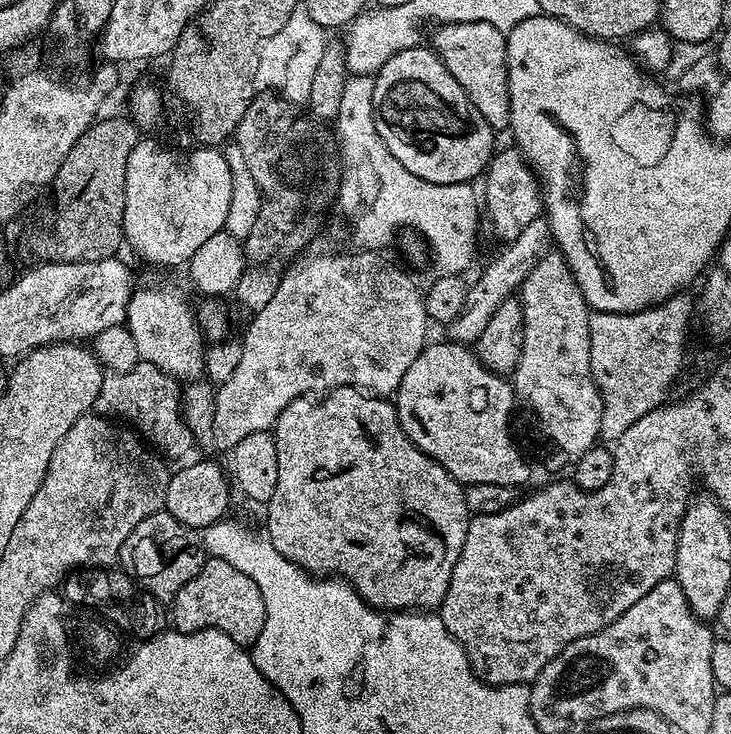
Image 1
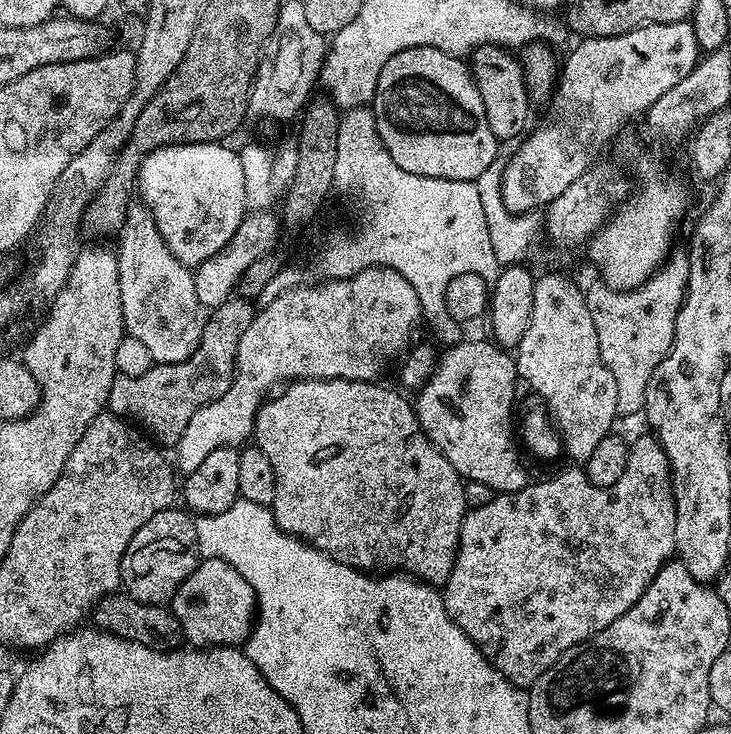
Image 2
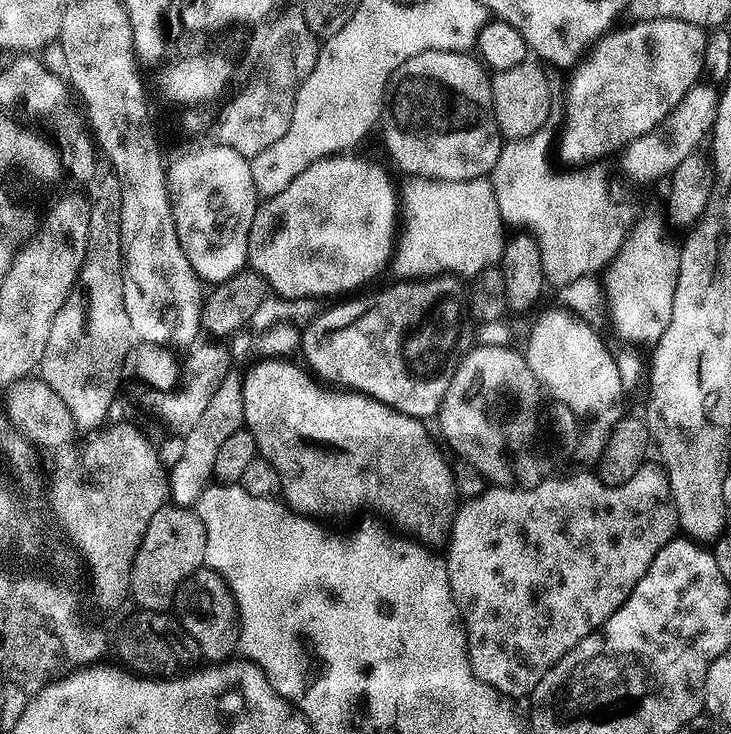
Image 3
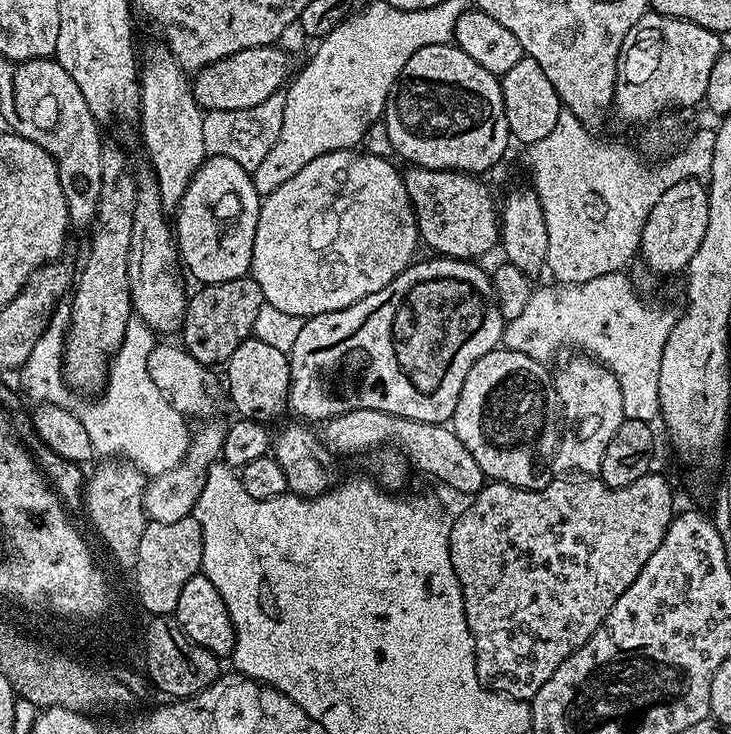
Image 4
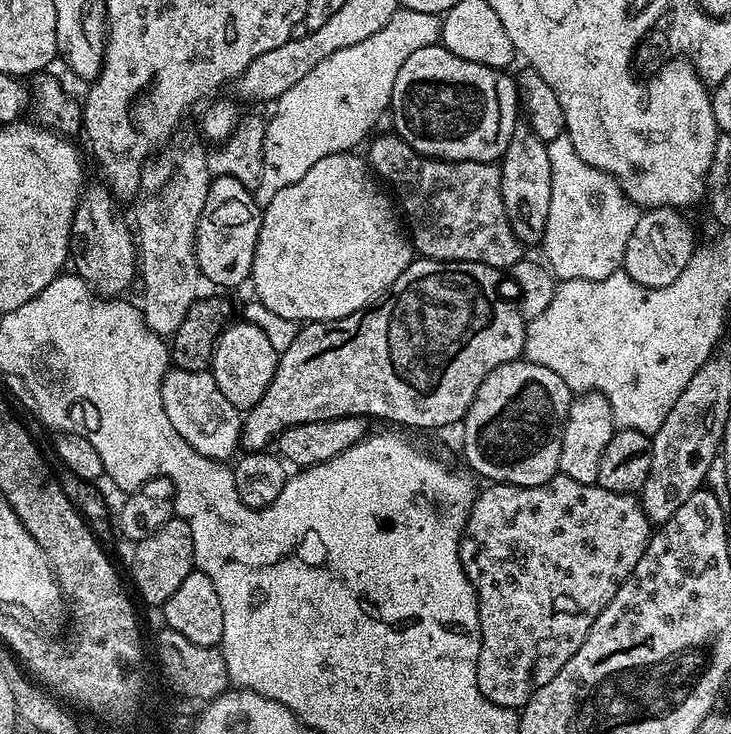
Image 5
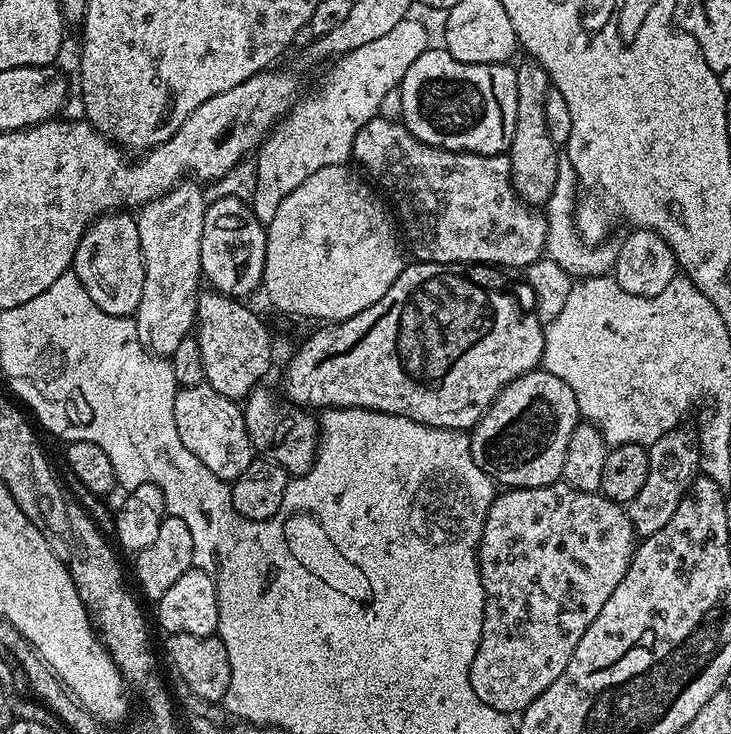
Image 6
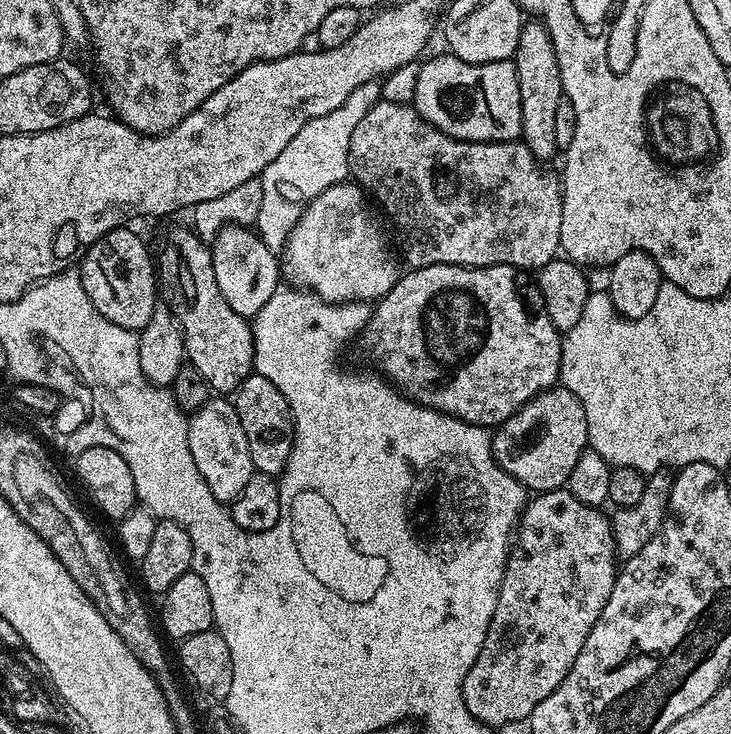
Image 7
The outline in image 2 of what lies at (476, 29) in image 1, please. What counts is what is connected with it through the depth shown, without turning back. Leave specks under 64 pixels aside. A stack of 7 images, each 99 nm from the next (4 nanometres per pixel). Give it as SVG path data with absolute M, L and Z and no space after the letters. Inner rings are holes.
M482 44L478 48L473 48L470 53L472 77L478 86L478 94L482 94L482 102L486 106L486 122L490 122L490 130L494 130L497 141L500 142L512 139L515 141L523 137L529 127L530 97L528 89L524 86L524 67L517 57L515 60L512 56L515 55L509 49L498 44Z

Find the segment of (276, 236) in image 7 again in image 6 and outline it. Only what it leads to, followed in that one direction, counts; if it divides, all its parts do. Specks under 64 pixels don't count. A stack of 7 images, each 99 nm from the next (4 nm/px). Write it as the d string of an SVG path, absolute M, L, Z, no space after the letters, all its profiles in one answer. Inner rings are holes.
M405 18L382 38L340 56L332 64L336 65L329 70L328 77L305 100L304 97L297 99L288 109L288 115L260 145L254 160L257 188L250 203L254 214L265 226L274 218L274 210L278 210L282 198L286 198L290 190L302 186L314 170L349 163L358 130L362 130L366 122L377 119L382 98L398 87L414 58L430 47L427 30L412 19Z

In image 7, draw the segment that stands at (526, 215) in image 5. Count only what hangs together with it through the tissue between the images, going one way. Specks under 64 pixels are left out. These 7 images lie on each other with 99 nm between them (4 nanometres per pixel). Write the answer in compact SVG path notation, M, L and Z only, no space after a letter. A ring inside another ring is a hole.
M528 18L521 23L514 63L522 102L522 142L536 155L537 160L548 162L558 152L554 129L558 102L564 99L564 91L558 58L554 54L554 42L550 42L548 28L539 20Z

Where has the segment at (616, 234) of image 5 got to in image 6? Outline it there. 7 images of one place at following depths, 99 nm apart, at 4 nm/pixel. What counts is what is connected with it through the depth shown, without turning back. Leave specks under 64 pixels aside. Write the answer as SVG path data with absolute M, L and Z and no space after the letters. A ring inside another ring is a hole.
M562 156L559 160L558 182L555 183L554 194L548 203L548 226L547 242L545 253L549 259L558 263L564 270L572 274L573 277L583 278L585 276L607 275L616 263L616 248L611 246L600 246L594 250L587 246L589 244L576 228L576 210L578 199L576 200L576 188L579 187L579 180L572 162L567 156Z

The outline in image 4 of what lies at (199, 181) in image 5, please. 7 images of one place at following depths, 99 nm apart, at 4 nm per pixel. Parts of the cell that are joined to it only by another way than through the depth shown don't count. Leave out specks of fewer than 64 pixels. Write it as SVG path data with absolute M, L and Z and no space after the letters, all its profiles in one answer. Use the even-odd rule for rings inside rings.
M163 42L152 44L156 52L152 52L152 60L142 60L140 81L140 114L138 125L144 135L144 148L148 151L148 160L152 163L151 175L156 177L156 185L160 191L160 200L165 209L172 210L179 205L186 186L192 181L192 176L204 164L206 153L204 150L202 126L205 113L190 89L190 80L183 68L176 61L176 56Z

